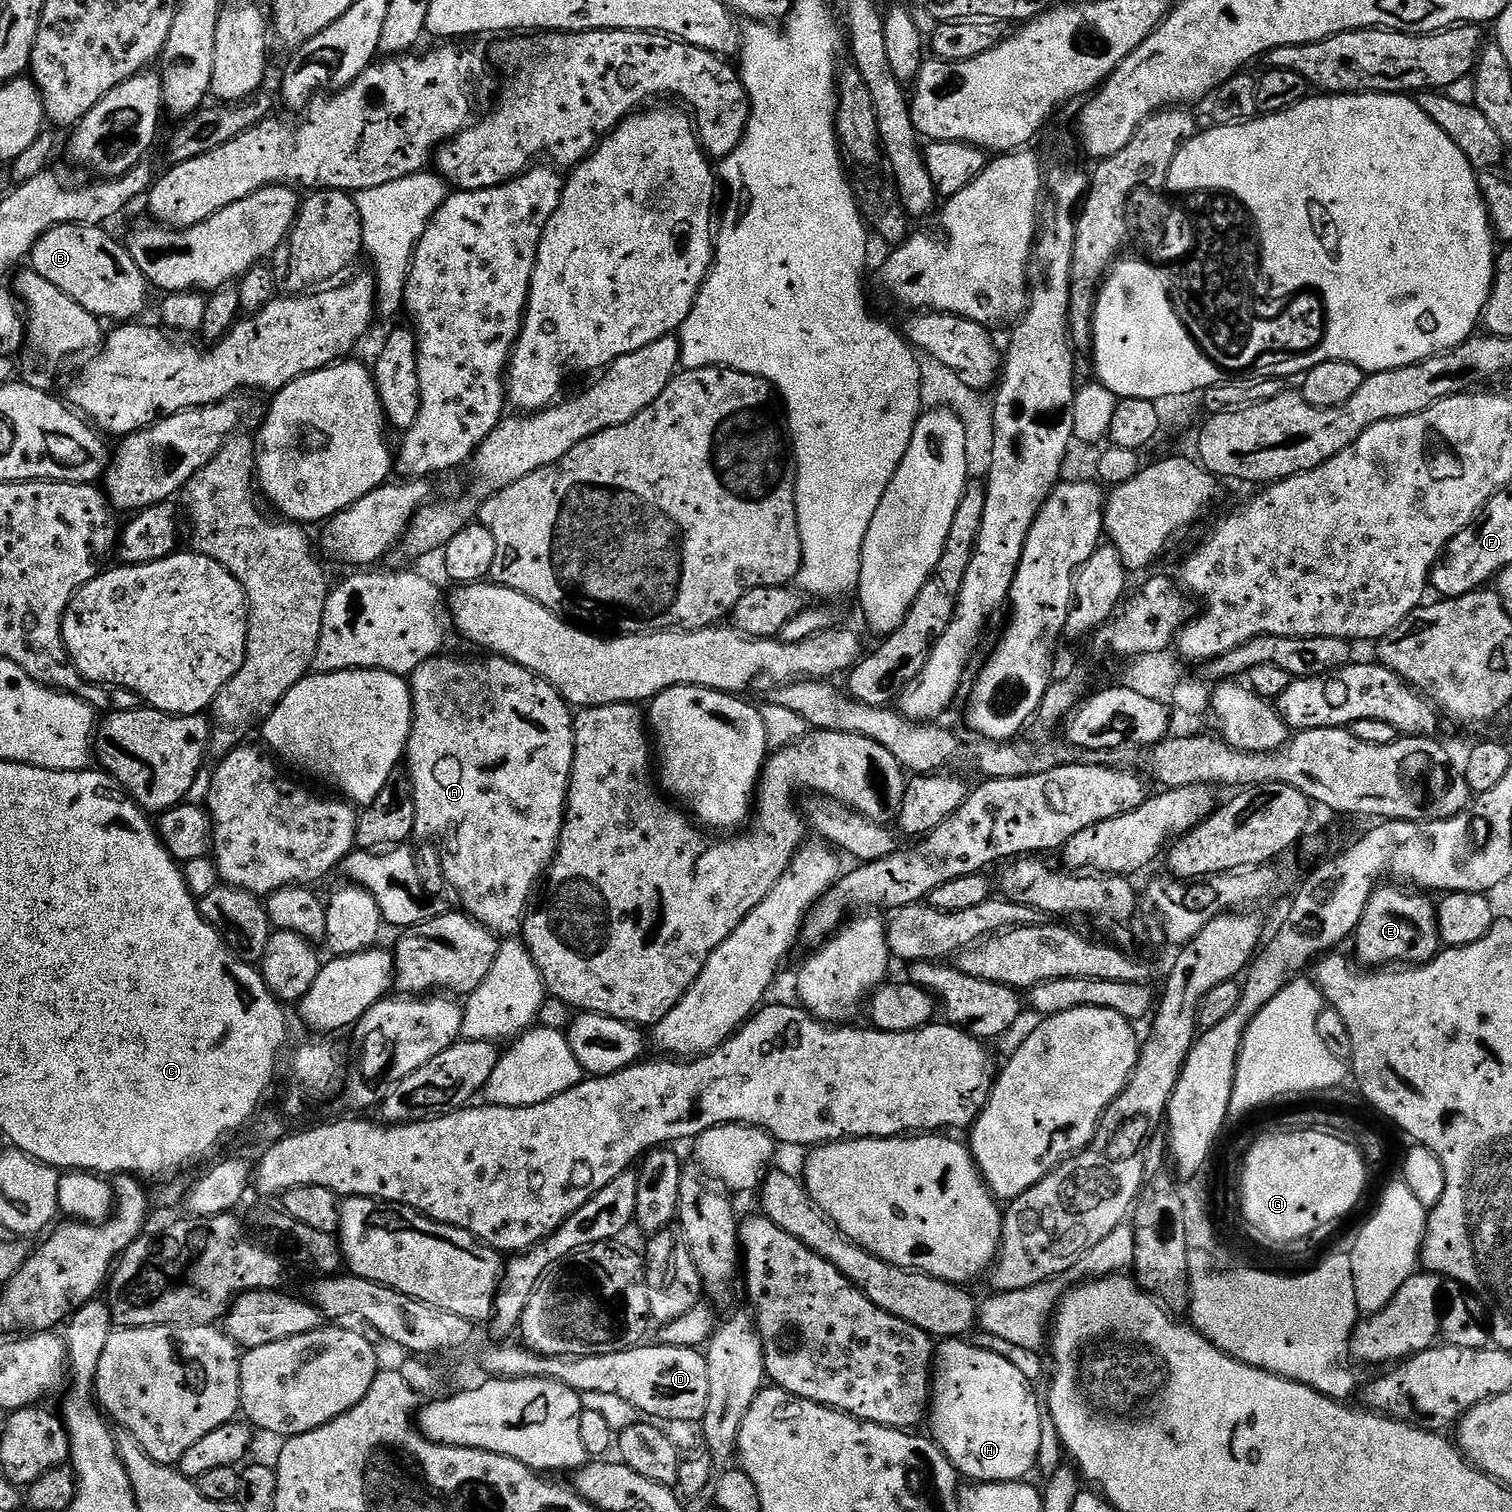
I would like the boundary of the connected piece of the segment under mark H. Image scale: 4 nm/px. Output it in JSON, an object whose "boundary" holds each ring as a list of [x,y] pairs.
{"boundary":[[[944,1338],[935,1345],[934,1348],[934,1367],[932,1369],[932,1383],[930,1385],[930,1411],[926,1417],[927,1427],[932,1427],[930,1431],[931,1439],[936,1441],[936,1445],[940,1448],[943,1456],[948,1459],[956,1468],[957,1473],[965,1481],[979,1482],[981,1484],[1005,1484],[1011,1480],[1024,1480],[1033,1474],[1037,1467],[1037,1458],[1042,1437],[1042,1400],[1036,1397],[1033,1381],[1026,1378],[1006,1358],[999,1357],[998,1354],[989,1352],[988,1350],[980,1350],[975,1346],[968,1344],[964,1338]]]}

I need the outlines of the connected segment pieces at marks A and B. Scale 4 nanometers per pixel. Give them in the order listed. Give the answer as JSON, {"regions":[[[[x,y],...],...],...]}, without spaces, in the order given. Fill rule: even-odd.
{"regions":[[[[437,654],[422,662],[418,670],[410,673],[412,689],[412,733],[408,739],[406,771],[412,782],[412,797],[416,803],[415,835],[424,840],[437,840],[444,851],[444,872],[460,895],[463,911],[500,938],[521,935],[524,918],[534,896],[538,881],[547,873],[548,865],[556,858],[560,835],[564,825],[564,809],[568,806],[568,787],[572,777],[572,763],[576,753],[573,709],[563,700],[558,690],[541,676],[518,666],[505,656],[485,655],[485,660],[459,660],[456,656]]],[[[91,224],[58,226],[36,243],[30,257],[30,268],[46,278],[46,282],[58,286],[62,294],[70,294],[78,306],[86,306],[86,310],[101,321],[132,322],[143,317],[140,315],[148,304],[150,285],[127,247],[104,231],[108,230]]]]}

